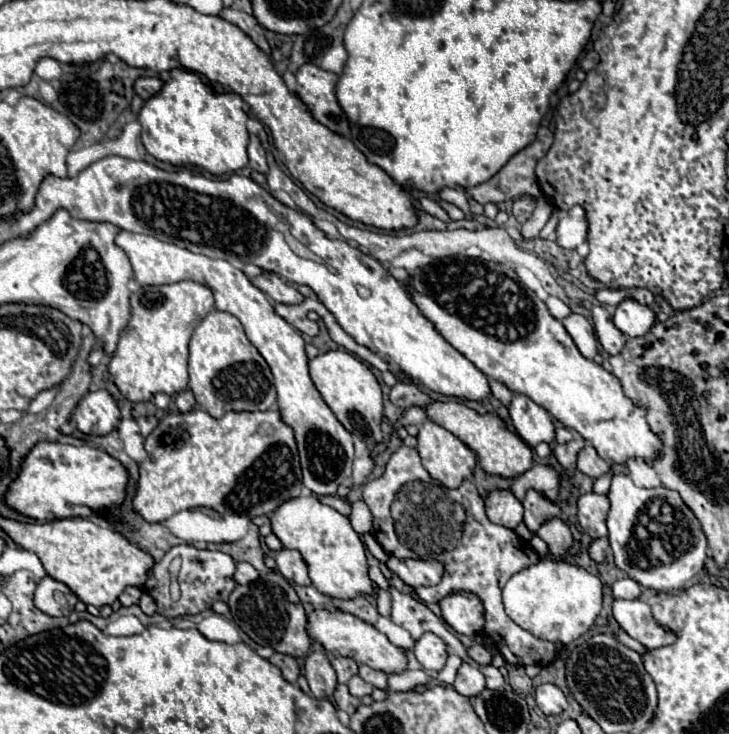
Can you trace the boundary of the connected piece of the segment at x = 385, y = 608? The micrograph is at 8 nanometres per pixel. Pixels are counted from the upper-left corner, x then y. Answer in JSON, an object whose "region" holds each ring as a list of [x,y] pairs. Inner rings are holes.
{"region":[[[377,589],[377,611],[379,611],[379,615],[387,617],[389,609],[391,609],[391,597],[389,597],[389,593],[385,589]]]}

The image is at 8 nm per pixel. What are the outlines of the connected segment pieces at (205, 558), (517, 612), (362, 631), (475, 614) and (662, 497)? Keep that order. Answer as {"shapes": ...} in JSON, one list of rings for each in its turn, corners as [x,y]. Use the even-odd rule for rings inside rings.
{"shapes":[[[[177,545],[177,547],[169,549],[159,563],[153,565],[151,573],[147,575],[147,581],[143,583],[143,591],[149,593],[155,599],[159,615],[165,615],[165,617],[197,615],[197,613],[203,613],[203,611],[211,609],[215,599],[227,601],[229,593],[237,585],[233,581],[233,573],[235,573],[235,561],[227,553],[201,551],[201,549],[195,549],[193,545]],[[177,555],[183,559],[183,565],[181,565],[181,571],[179,571],[179,589],[181,589],[179,601],[175,601],[169,593],[169,565]]],[[[541,559],[507,581],[503,587],[505,613],[535,637],[569,645],[593,627],[595,617],[601,611],[601,587],[601,581],[579,565]]],[[[315,609],[309,617],[309,635],[319,641],[327,651],[335,651],[343,657],[351,657],[357,663],[365,663],[371,669],[379,669],[383,673],[403,673],[407,669],[407,655],[395,647],[381,631],[377,631],[373,625],[361,621],[359,617],[351,615],[351,613],[343,613],[343,611],[323,611],[323,609]]],[[[451,593],[441,603],[443,619],[463,635],[475,637],[483,631],[483,603],[473,593]]],[[[613,475],[611,489],[609,489],[609,517],[607,517],[607,527],[609,527],[609,543],[613,549],[615,565],[627,573],[635,583],[641,587],[653,589],[655,593],[673,593],[673,591],[683,591],[687,581],[691,581],[703,567],[705,563],[705,551],[707,551],[707,541],[703,535],[703,529],[693,515],[693,511],[683,503],[677,491],[657,487],[657,489],[643,489],[637,487],[627,475]]]]}

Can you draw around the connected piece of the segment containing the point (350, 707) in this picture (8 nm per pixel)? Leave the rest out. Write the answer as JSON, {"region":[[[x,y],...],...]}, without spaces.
{"region":[[[337,685],[337,689],[335,689],[335,703],[337,703],[337,707],[339,709],[343,709],[345,713],[355,713],[355,709],[361,705],[361,699],[359,697],[355,697],[355,695],[351,695],[349,693],[349,689],[347,689],[347,685]]]}

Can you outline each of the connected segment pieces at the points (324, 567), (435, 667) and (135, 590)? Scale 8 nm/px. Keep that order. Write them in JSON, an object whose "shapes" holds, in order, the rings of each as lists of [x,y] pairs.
{"shapes":[[[[295,497],[285,501],[269,515],[271,529],[283,543],[283,547],[297,549],[309,565],[309,577],[313,585],[329,595],[339,599],[351,599],[355,595],[373,593],[373,581],[367,575],[367,557],[365,545],[361,543],[359,535],[353,531],[347,517],[331,509],[329,505],[321,503],[319,497]]],[[[425,633],[421,639],[417,639],[413,653],[427,671],[439,671],[447,661],[445,643],[433,633]]],[[[127,587],[127,589],[119,595],[119,601],[121,601],[121,605],[129,607],[129,605],[135,605],[135,603],[139,601],[139,597],[141,597],[141,589],[139,589],[139,587]]]]}

